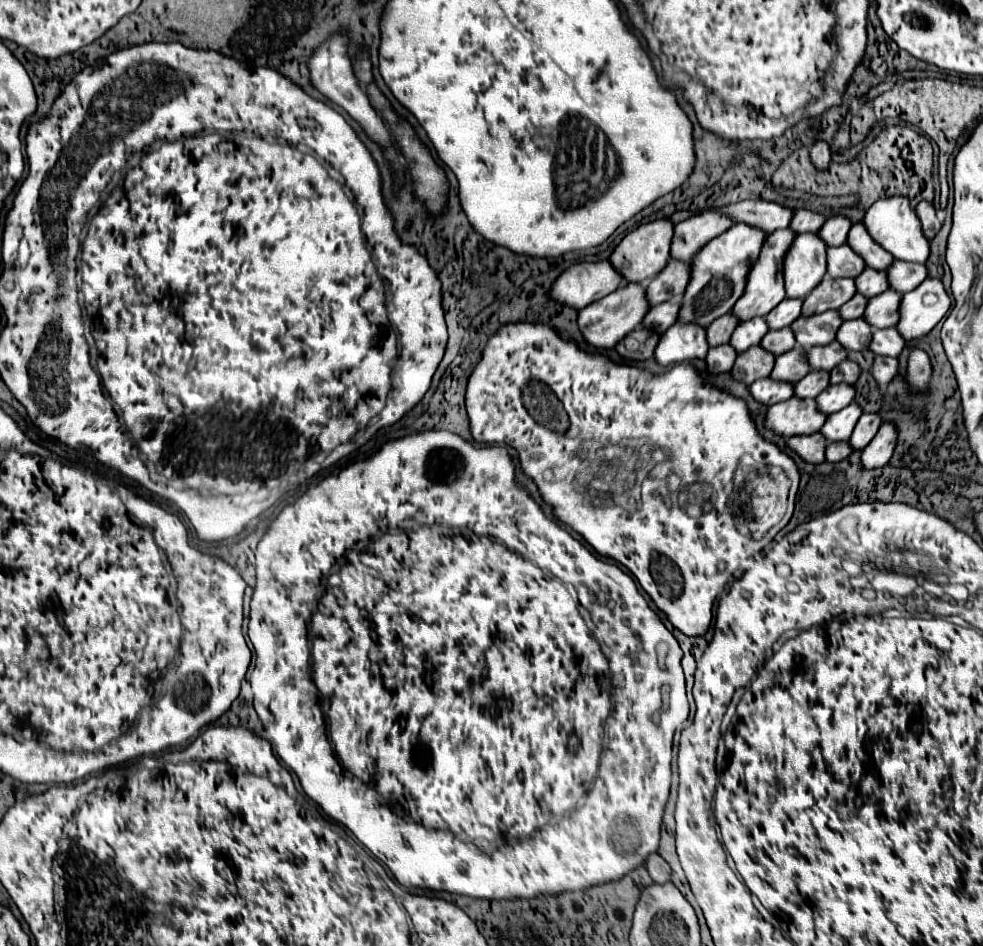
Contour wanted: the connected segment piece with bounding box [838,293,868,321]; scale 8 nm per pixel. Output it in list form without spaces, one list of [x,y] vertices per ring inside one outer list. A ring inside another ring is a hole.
[[[856,293],[850,301],[846,301],[846,305],[842,305],[842,307],[838,309],[840,317],[842,317],[844,321],[846,321],[846,319],[858,319],[858,317],[862,317],[866,301],[868,301],[866,297],[860,297],[860,295]]]

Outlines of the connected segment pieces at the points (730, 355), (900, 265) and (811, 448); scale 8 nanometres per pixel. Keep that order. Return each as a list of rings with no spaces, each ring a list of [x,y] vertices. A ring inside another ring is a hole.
[[[720,345],[716,349],[710,349],[706,355],[706,367],[710,375],[720,375],[720,373],[728,373],[734,365],[736,359],[736,351],[730,345]]]
[[[892,261],[892,265],[886,271],[886,277],[888,277],[890,289],[904,295],[904,293],[916,289],[926,279],[926,267],[912,265],[906,261]]]
[[[812,433],[812,435],[796,435],[786,439],[786,447],[790,451],[794,451],[802,461],[806,463],[822,463],[824,461],[824,437],[820,437],[820,433]]]

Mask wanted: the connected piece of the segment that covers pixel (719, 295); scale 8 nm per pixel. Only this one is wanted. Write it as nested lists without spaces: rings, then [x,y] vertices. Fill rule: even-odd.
[[[732,225],[722,235],[708,241],[694,257],[690,267],[690,281],[680,301],[678,321],[680,323],[694,323],[700,327],[708,327],[714,319],[730,313],[732,305],[740,299],[746,275],[750,265],[760,255],[760,245],[764,243],[764,233],[760,229],[752,229],[750,225]]]

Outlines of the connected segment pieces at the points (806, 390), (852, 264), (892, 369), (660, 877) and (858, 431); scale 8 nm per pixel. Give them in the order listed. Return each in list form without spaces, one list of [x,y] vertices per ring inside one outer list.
[[[810,371],[806,377],[802,377],[798,383],[794,383],[794,397],[800,397],[800,399],[812,397],[814,399],[828,385],[830,385],[828,371]]]
[[[840,245],[840,247],[828,247],[828,275],[830,277],[858,277],[858,273],[862,273],[864,269],[864,261],[860,261],[860,257],[856,257],[856,253],[852,253],[852,249],[848,249],[848,245]]]
[[[874,357],[872,377],[878,385],[888,385],[898,371],[898,361],[894,357]]]
[[[652,853],[646,859],[646,869],[648,869],[648,873],[650,873],[654,883],[662,885],[662,883],[670,881],[670,867],[668,867],[668,863],[658,853]]]
[[[862,415],[858,419],[858,425],[854,427],[848,443],[854,451],[860,451],[864,449],[864,445],[868,445],[868,441],[872,441],[872,437],[876,435],[876,429],[882,425],[882,419],[880,415]]]

